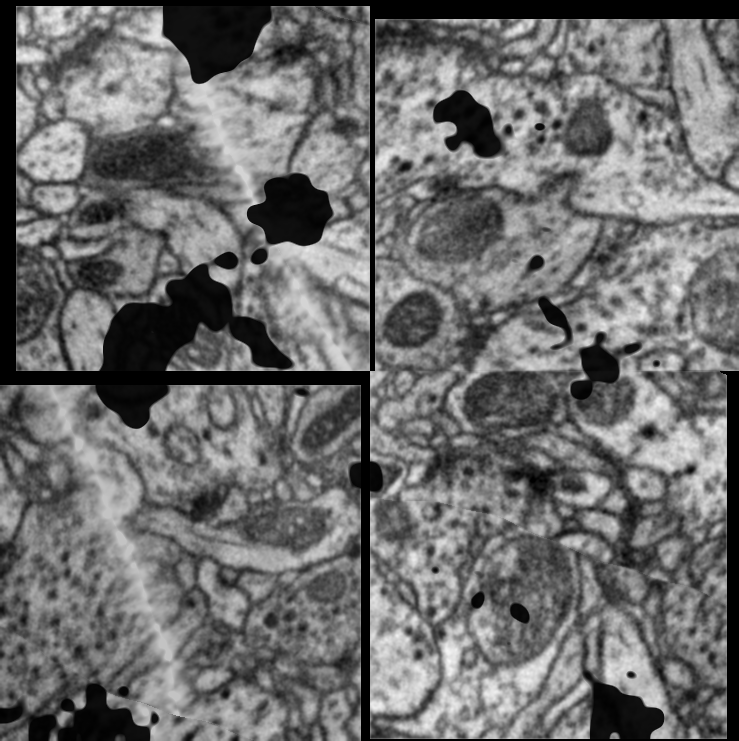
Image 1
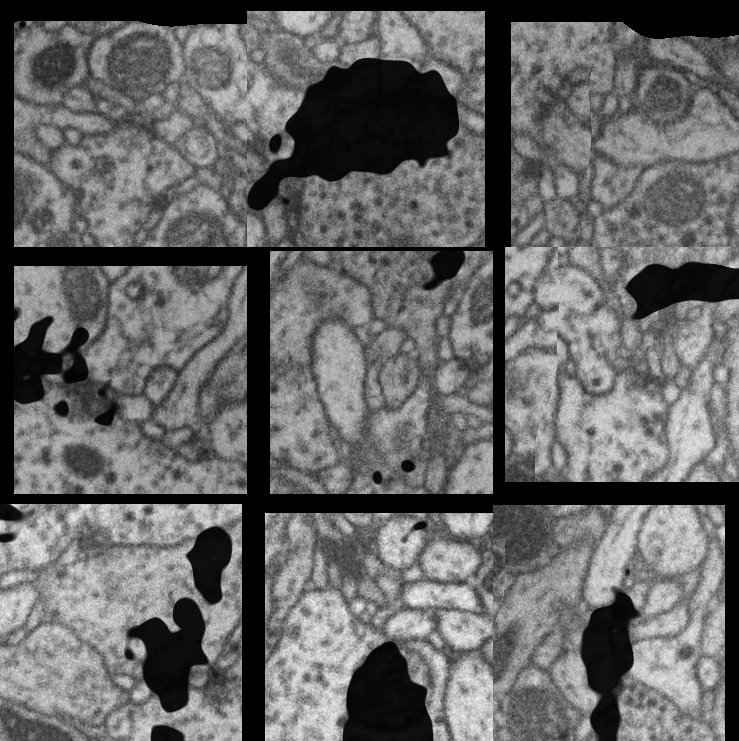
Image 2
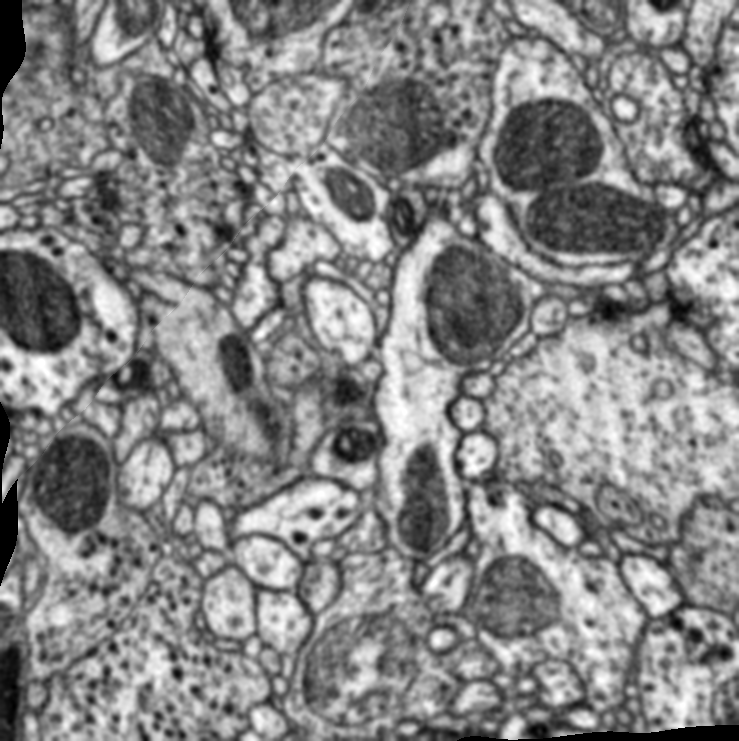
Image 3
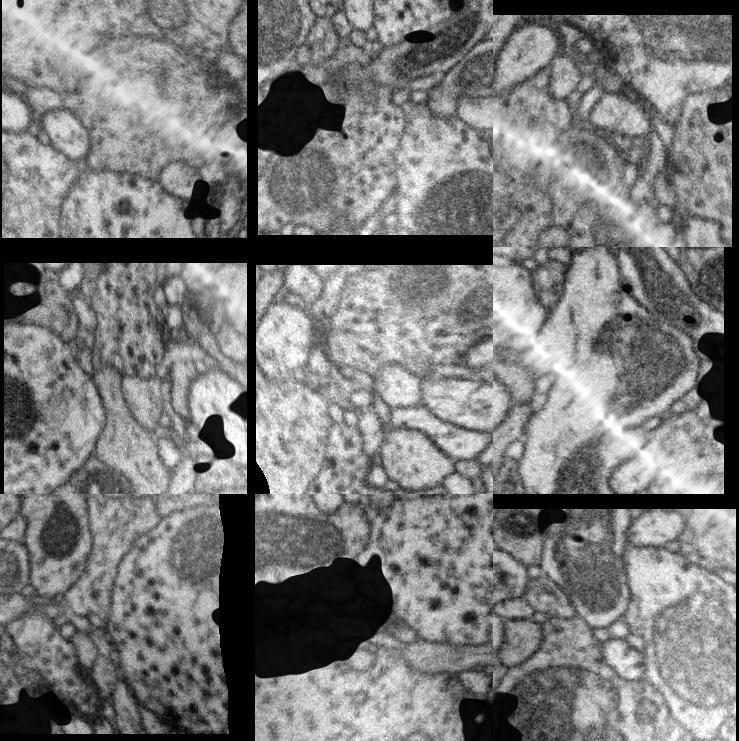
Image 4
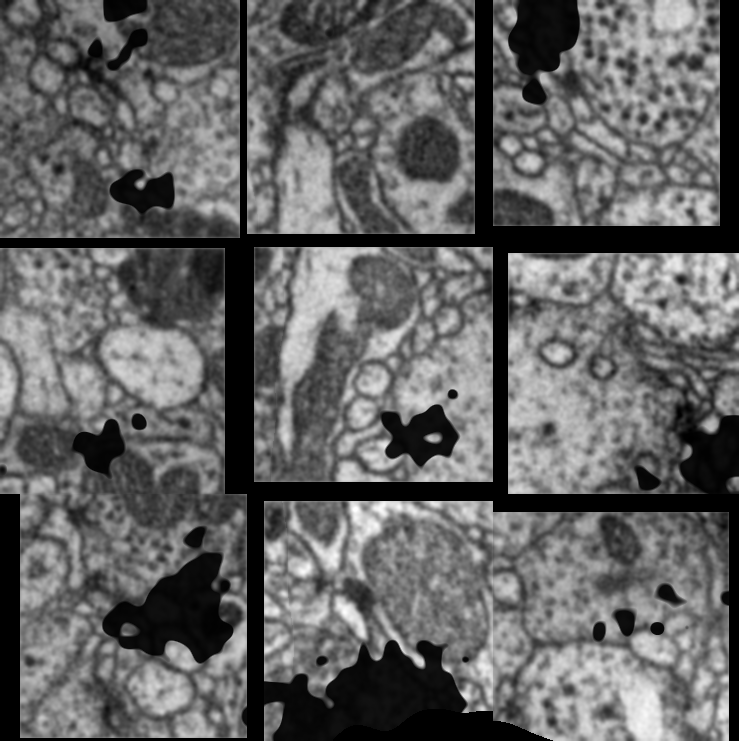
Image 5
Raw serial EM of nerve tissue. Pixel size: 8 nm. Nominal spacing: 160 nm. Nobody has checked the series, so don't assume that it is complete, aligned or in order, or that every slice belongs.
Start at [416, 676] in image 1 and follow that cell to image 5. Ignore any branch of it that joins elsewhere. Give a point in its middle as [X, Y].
[654, 22]

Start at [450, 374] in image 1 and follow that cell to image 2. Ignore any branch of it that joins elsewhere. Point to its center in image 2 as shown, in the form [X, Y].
[42, 65]

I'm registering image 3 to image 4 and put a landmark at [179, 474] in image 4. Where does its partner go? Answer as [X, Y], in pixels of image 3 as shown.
[255, 353]

